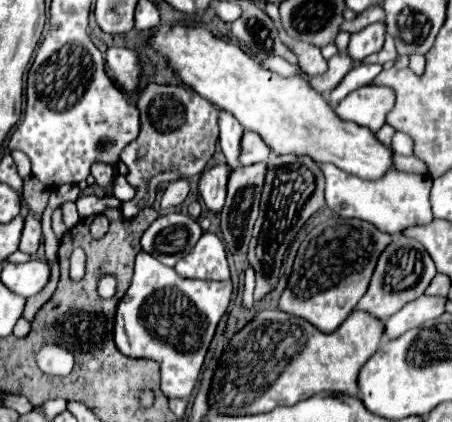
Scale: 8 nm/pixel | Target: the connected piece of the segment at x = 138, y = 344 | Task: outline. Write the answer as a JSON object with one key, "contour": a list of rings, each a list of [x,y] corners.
{"contour":[[[140,251],[136,255],[134,279],[120,299],[114,323],[116,347],[130,357],[152,357],[162,369],[162,393],[172,397],[190,397],[200,375],[206,351],[218,323],[230,307],[232,281],[196,281],[180,277],[172,267]]]}

